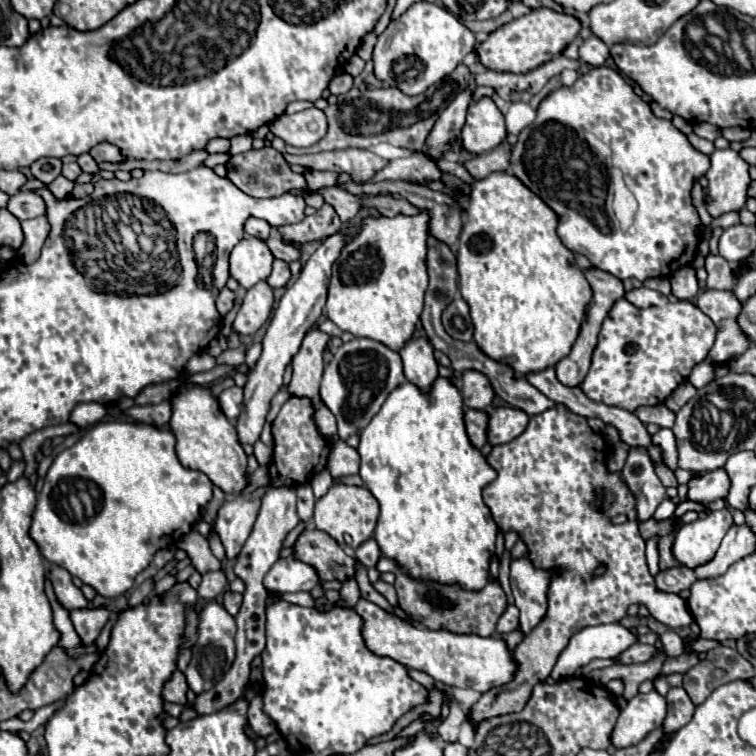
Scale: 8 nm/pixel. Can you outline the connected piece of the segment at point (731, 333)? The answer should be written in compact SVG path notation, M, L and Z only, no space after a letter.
M704 290L704 292L700 292L696 306L718 328L716 342L710 348L706 358L726 364L728 360L742 356L742 352L746 352L746 348L750 348L750 344L752 344L750 338L738 326L738 314L742 310L742 304L734 296L734 292Z

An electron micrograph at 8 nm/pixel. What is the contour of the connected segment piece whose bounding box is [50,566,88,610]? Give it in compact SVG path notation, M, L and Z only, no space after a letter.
M50 566L50 580L54 586L56 600L66 608L66 610L76 610L76 608L86 608L88 600L84 598L82 590L72 584L70 572L60 566Z

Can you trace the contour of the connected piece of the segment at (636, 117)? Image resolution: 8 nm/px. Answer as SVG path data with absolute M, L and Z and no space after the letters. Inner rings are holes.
M598 66L592 68L588 74L580 76L574 82L574 86L550 92L540 102L536 110L536 120L520 132L518 142L512 148L510 166L512 166L512 174L556 212L558 216L556 232L562 244L572 252L584 254L592 262L592 266L606 270L620 280L636 278L644 282L646 278L670 276L680 266L692 262L700 242L698 236L700 218L690 202L690 188L694 180L698 180L702 174L708 172L710 158L698 152L696 148L692 148L688 138L680 130L676 130L670 120L656 118L650 106L640 96L634 94L632 86L616 70ZM580 132L592 132L604 144L610 146L614 164L624 172L624 182L640 204L634 226L630 226L630 230L626 232L622 232L616 218L612 218L606 212L608 198L602 198L604 196L602 192L594 192L594 196L590 196L592 192L580 192L578 188L578 180L574 174L574 148L578 148Z

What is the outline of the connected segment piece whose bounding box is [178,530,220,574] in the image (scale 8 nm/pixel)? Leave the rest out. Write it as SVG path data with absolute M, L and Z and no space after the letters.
M196 530L188 532L188 534L178 542L178 548L182 548L182 550L188 552L192 564L196 566L196 570L198 570L200 574L206 574L206 572L210 572L210 570L220 570L220 560L210 552L208 540L206 540L202 534L198 534Z

